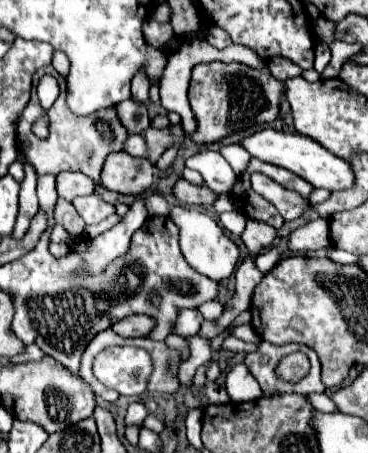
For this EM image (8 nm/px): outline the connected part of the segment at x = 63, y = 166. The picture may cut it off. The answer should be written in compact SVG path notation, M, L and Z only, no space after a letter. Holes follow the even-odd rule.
M44 66L40 68L36 74L34 74L34 80L32 80L32 98L30 98L30 104L28 108L22 112L20 120L18 120L18 142L20 142L20 150L26 158L26 162L30 166L34 166L36 174L60 174L60 172L66 172L66 170L74 170L74 172L82 172L86 176L90 176L92 180L100 182L98 176L100 176L100 170L102 170L102 164L106 160L106 156L110 152L118 152L122 150L122 144L128 136L128 132L122 128L114 108L108 108L108 110L102 110L102 112L96 112L94 116L74 116L70 112L70 108L66 108L66 80L52 68L52 66ZM44 74L50 74L54 76L56 80L60 80L60 96L56 98L56 102L52 104L52 108L46 112L48 120L50 120L50 136L46 140L40 140L38 136L34 136L32 132L32 124L42 116L42 106L38 102L38 96L36 96L36 86L40 82L40 78ZM98 120L104 120L110 128L112 128L112 134L114 138L112 140L104 140L102 134L96 130L96 122Z

